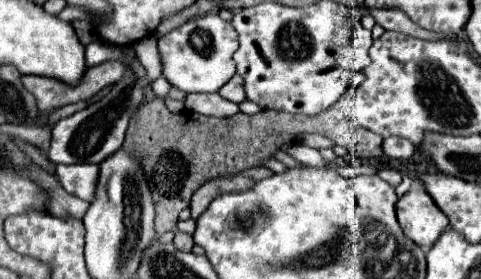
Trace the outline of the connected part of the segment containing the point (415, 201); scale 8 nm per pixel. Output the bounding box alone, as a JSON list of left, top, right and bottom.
[396,188,448,248]

